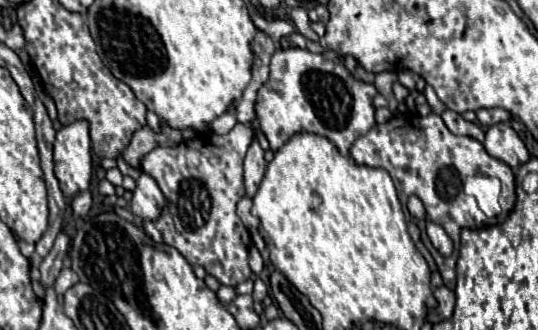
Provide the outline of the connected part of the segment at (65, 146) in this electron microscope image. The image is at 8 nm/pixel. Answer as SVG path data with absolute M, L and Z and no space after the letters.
M76 120L56 132L54 174L66 198L88 190L92 176L92 148L86 120Z

